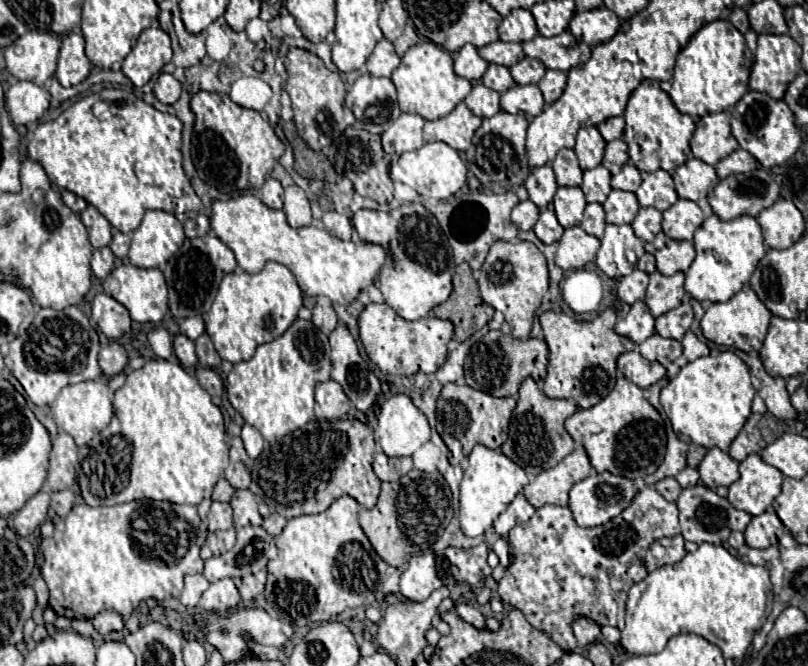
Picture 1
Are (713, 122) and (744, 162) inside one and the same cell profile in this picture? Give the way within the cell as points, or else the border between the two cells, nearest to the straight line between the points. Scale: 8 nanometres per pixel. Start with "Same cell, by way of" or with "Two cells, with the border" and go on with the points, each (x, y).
Two cells, with the border (715, 166), (720, 162), (720, 159), (727, 157), (728, 155), (730, 155), (730, 153), (732, 153), (732, 151), (736, 151), (736, 149), (739, 148)

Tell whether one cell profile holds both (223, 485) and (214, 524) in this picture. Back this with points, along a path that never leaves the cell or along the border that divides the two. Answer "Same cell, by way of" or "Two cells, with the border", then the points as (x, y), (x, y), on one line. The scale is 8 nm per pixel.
Two cells, with the border (207, 508), (214, 501), (229, 502)

